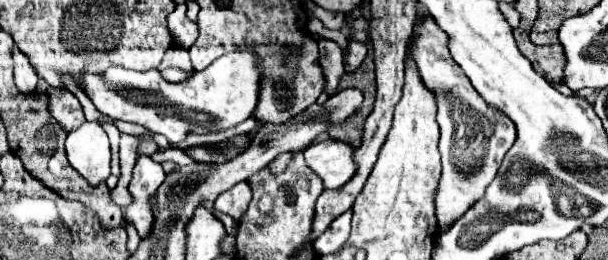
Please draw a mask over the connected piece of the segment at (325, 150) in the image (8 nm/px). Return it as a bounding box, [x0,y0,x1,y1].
[305,138,355,188]

